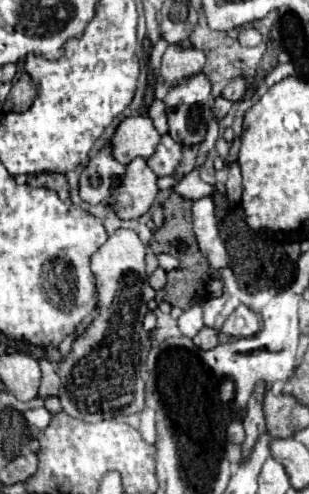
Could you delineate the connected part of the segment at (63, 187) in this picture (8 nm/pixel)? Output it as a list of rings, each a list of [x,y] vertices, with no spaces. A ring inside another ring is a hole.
[[[41,173],[41,175],[29,175],[27,185],[31,187],[47,187],[57,191],[57,195],[67,201],[69,199],[69,185],[65,175],[55,175],[55,173]]]

